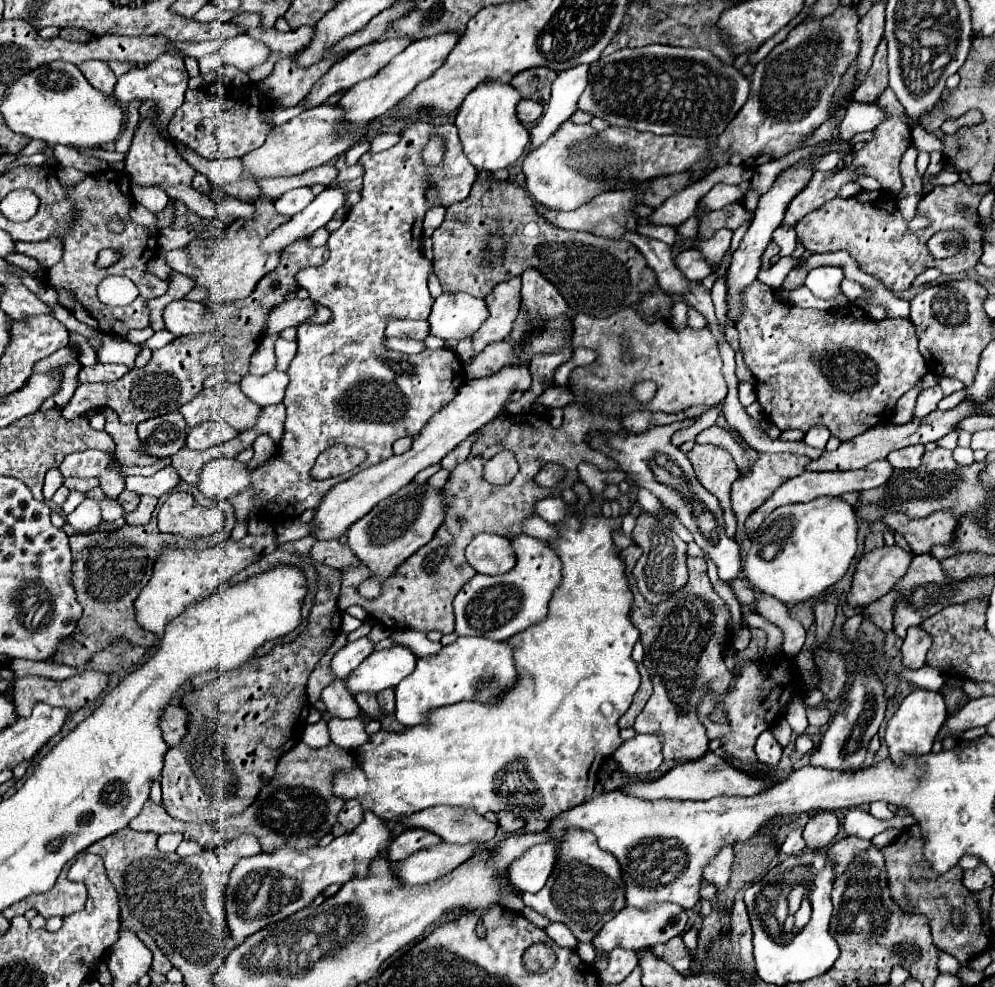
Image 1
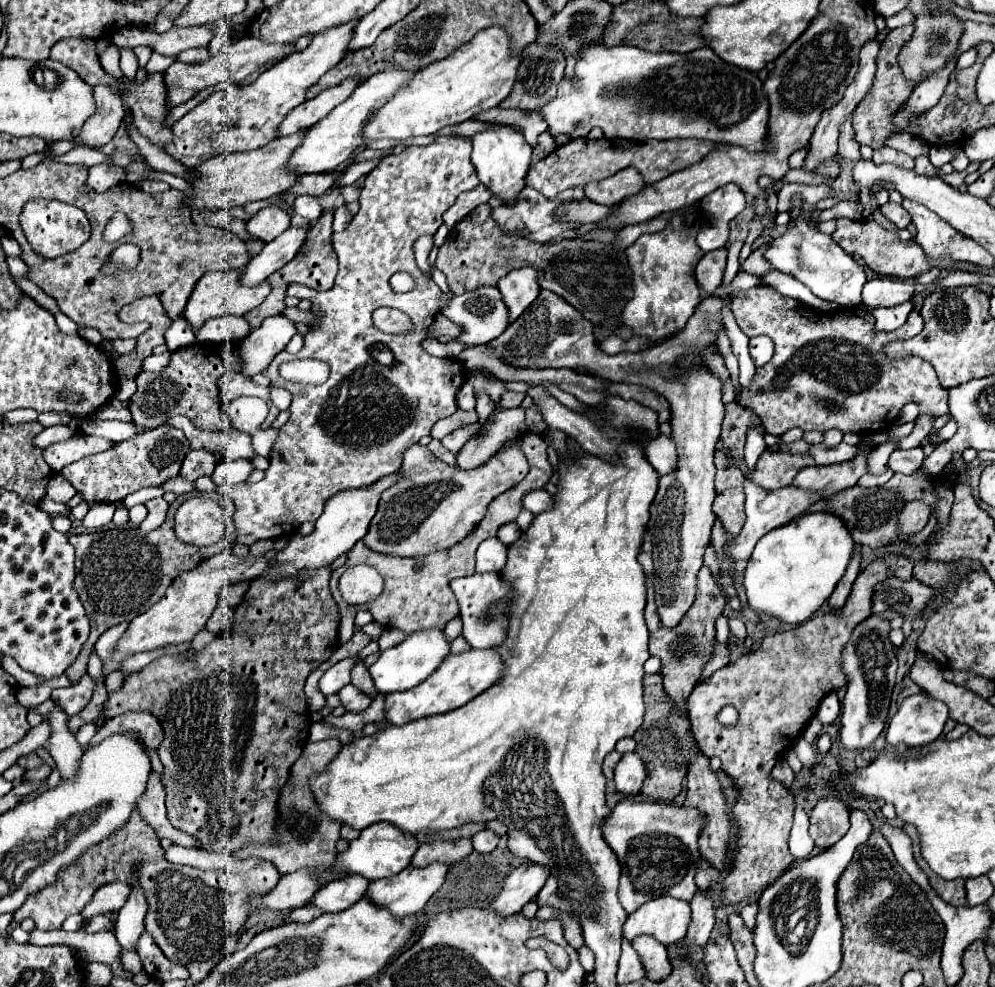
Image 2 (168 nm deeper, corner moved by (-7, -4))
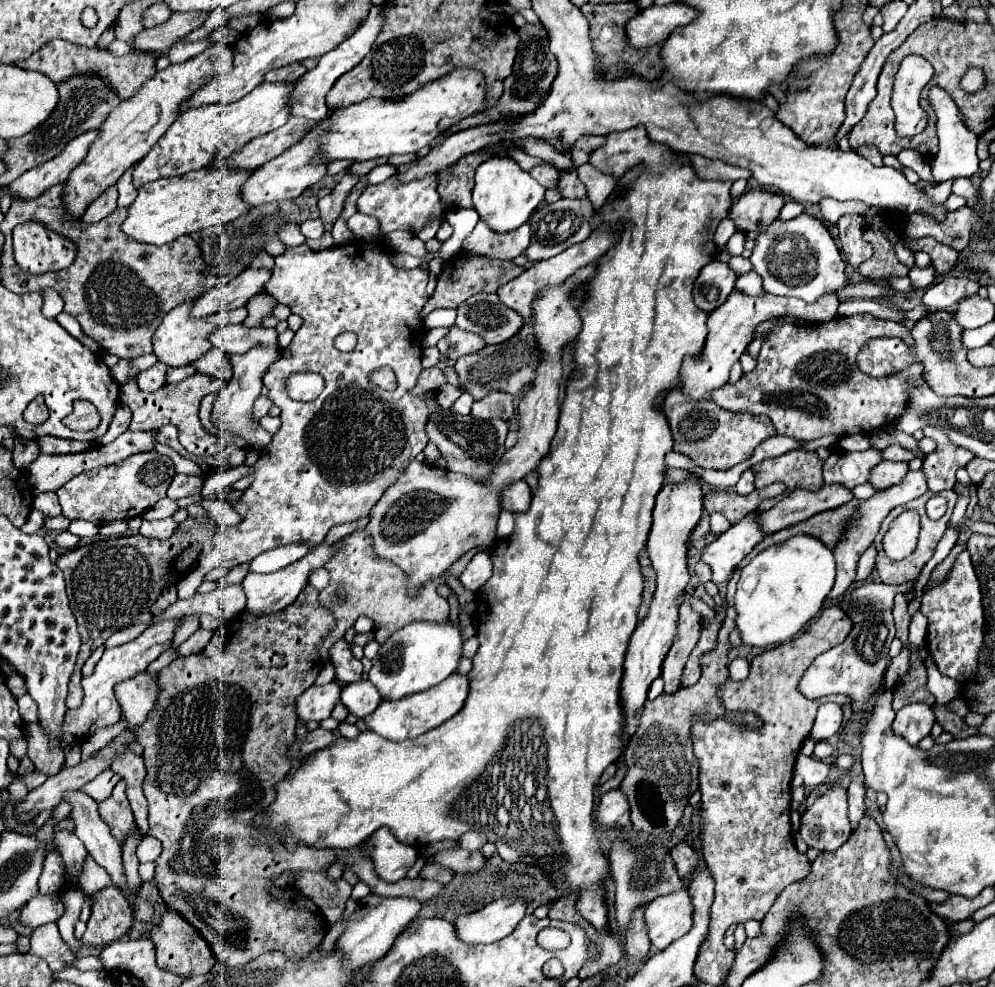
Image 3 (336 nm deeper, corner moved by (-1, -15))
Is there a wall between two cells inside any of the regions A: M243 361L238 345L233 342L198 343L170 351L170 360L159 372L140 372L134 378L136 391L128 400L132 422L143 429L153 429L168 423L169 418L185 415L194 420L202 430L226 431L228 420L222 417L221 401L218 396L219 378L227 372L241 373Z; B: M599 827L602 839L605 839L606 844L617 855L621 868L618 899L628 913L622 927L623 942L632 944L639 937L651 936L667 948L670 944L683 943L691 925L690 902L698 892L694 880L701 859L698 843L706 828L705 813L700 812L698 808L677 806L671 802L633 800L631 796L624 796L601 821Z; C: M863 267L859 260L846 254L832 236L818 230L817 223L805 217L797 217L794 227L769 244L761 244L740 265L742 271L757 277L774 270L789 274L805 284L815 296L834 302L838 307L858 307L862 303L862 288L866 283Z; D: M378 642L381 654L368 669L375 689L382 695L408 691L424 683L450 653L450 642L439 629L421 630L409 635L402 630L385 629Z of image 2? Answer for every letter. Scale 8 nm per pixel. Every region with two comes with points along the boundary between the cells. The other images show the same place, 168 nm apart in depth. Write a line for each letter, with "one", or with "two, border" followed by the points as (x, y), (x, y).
A: one
B: two, border (689, 903), (684, 899), (674, 898), (669, 895), (654, 897), (645, 901), (628, 914)
C: two, border (768, 244), (764, 251), (764, 257), (774, 269)
D: two, border (407, 634), (399, 643), (381, 651)

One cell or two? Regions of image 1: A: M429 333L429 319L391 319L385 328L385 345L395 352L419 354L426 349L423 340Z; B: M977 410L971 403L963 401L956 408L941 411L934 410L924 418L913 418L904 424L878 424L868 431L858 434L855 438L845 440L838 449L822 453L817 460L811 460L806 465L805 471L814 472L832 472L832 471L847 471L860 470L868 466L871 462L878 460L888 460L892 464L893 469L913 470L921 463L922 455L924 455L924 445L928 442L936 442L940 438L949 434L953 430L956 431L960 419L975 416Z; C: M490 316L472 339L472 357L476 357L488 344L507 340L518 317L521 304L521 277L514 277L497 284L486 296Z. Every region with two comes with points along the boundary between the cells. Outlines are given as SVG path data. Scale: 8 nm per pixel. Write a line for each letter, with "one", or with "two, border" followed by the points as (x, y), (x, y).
A: two, border (387, 339), (394, 336), (422, 340)
B: two, border (923, 445), (917, 443), (900, 449), (894, 449), (885, 459)
C: one

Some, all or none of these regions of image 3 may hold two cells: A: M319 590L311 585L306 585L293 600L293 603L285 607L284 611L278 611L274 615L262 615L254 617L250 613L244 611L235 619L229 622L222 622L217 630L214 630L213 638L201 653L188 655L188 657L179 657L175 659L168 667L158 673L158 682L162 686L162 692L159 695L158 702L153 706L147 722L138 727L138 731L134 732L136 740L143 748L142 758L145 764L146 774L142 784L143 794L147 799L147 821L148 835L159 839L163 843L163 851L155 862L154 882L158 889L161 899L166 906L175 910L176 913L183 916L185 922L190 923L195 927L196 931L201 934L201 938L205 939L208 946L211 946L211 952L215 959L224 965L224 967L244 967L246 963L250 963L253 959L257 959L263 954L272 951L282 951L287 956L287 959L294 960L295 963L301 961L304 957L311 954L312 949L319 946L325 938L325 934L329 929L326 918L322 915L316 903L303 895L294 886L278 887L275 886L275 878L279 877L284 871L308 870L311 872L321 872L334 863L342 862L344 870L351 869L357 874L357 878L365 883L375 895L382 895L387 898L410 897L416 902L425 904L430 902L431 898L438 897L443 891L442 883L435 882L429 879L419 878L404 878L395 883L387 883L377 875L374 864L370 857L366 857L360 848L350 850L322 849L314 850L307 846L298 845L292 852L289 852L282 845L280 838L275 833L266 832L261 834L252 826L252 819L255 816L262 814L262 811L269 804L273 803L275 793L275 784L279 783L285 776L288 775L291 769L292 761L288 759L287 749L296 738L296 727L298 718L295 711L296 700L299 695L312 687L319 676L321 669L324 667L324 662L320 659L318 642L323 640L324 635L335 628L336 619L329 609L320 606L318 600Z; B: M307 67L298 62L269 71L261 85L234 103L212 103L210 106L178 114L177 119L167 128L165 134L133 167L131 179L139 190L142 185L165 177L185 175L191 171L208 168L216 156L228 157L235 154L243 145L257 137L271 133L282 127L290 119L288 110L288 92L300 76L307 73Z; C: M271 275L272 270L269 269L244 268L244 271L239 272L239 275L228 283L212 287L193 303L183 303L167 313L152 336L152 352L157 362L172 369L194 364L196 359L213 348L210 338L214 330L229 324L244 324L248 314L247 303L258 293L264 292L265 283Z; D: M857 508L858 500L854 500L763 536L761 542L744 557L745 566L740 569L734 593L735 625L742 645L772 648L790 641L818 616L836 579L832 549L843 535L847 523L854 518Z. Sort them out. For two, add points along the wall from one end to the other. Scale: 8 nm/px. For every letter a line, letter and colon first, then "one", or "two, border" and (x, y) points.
A: one
B: two, border (264, 81), (290, 81), (292, 83)
C: two, border (193, 303), (188, 313), (192, 318), (245, 306)
D: two, border (831, 550), (815, 536), (800, 533), (765, 548), (745, 563)

